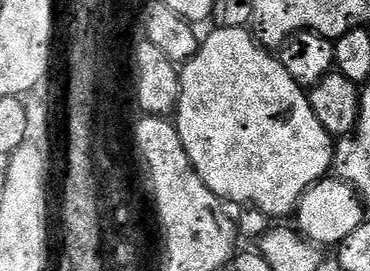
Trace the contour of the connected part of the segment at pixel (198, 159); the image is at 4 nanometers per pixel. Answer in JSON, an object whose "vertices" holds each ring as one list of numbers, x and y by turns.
{"vertices":[[213,27,213,32,208,37,199,41,199,48,187,64,179,69,180,76,180,100,174,111,174,123,178,134,182,138,182,146,186,146,186,154,198,170,202,182,210,186,213,194,225,202,240,204,239,206,251,206,267,216,279,218,279,216,291,217,300,205,300,199,322,179,325,179,334,168,334,137,324,129,322,122,318,122,318,114,314,114,309,93,290,78,286,66,269,49,263,47,259,40,248,28,221,28]]}

